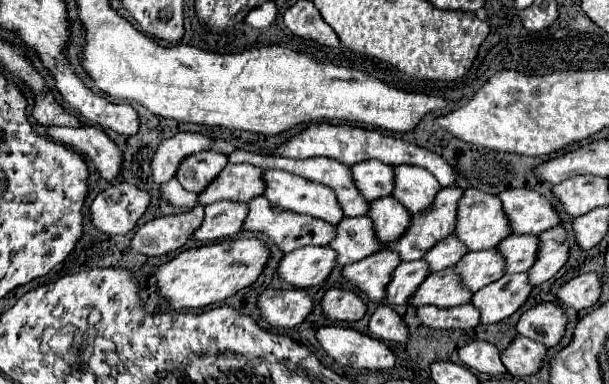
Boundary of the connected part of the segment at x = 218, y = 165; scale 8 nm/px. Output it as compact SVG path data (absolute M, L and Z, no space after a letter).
M200 152L198 156L188 156L178 168L178 182L184 190L200 194L228 164L228 156L220 152Z

